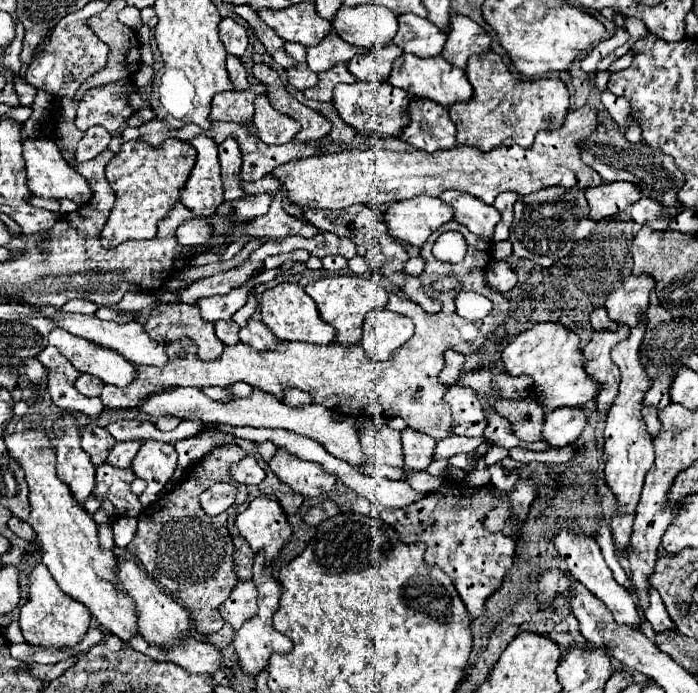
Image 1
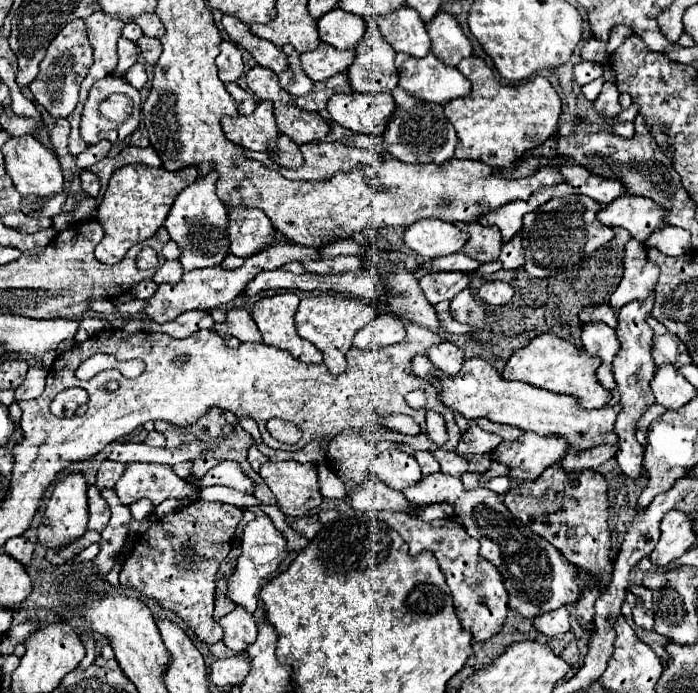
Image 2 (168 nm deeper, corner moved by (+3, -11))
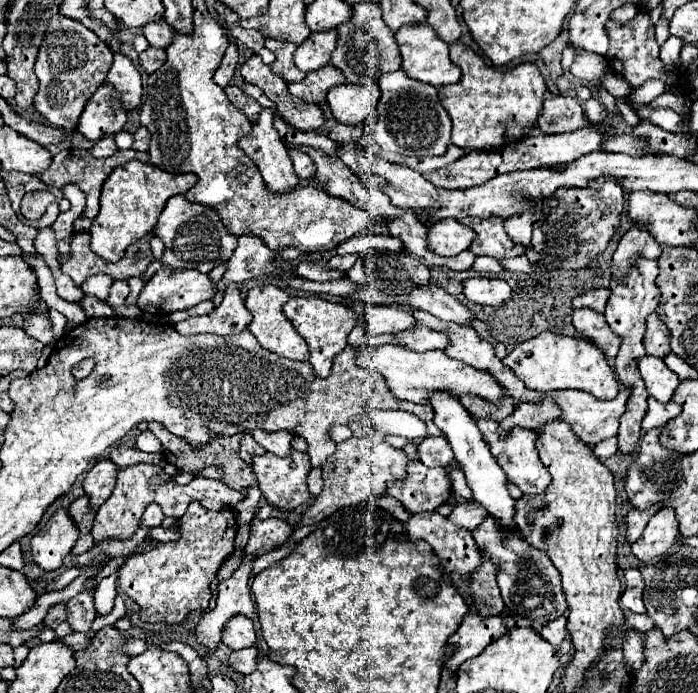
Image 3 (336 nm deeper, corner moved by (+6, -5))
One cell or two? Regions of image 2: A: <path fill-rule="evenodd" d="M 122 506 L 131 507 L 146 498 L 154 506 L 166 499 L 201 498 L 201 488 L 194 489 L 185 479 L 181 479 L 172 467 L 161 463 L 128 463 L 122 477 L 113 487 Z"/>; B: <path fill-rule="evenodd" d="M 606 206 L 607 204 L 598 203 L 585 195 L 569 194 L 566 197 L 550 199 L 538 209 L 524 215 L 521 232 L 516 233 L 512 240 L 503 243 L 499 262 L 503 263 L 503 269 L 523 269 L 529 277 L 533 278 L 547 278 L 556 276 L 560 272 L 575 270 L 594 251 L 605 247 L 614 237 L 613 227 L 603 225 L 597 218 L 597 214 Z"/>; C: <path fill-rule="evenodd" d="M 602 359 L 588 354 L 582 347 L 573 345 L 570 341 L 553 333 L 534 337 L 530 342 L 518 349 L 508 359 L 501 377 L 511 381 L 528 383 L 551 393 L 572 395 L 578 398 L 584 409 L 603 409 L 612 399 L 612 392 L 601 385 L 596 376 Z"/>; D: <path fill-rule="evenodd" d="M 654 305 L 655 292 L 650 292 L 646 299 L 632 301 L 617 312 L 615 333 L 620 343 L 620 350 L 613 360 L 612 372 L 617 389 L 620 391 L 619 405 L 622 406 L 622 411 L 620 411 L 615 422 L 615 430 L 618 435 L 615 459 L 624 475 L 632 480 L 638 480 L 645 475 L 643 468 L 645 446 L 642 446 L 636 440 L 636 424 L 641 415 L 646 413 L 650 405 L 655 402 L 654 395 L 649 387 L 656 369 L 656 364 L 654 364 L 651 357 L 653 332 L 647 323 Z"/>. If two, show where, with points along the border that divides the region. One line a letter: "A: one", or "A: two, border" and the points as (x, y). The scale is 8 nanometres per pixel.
A: one
B: two, border (521, 232), (523, 233), (521, 246), (524, 251), (525, 261), (523, 268)
C: one
D: one

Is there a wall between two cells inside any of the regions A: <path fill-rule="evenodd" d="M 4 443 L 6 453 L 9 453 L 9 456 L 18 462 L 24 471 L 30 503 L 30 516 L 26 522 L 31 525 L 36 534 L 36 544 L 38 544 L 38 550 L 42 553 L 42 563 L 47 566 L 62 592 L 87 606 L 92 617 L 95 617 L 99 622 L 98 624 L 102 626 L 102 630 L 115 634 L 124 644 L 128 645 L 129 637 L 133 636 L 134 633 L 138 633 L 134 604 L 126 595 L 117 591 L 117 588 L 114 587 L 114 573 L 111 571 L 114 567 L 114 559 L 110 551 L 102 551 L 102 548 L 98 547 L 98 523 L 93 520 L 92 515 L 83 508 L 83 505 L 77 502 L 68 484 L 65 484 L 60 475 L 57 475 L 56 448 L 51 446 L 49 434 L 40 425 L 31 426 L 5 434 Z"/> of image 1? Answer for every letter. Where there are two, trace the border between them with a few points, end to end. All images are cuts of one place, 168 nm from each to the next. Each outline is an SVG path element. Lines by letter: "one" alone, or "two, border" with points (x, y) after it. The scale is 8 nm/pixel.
A: one

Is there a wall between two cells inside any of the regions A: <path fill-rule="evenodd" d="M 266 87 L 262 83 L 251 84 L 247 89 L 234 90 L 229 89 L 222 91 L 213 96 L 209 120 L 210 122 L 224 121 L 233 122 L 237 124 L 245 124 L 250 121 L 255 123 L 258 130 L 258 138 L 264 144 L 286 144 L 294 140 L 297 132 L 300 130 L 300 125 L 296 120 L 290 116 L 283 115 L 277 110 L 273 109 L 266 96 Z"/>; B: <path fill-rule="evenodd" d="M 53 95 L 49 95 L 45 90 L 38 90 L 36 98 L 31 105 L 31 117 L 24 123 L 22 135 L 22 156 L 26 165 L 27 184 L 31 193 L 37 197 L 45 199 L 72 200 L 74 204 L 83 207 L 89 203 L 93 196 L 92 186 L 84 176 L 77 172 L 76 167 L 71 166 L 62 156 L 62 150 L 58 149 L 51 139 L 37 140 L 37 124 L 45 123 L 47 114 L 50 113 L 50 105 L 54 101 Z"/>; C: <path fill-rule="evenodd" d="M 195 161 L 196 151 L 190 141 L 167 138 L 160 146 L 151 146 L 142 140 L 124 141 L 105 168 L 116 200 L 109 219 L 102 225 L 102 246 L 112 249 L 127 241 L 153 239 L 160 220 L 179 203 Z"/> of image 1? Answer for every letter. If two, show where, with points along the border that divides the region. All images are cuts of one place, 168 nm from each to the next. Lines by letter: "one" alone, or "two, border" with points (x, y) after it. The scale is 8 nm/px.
A: two, border (265, 94), (259, 93), (254, 98), (252, 120)
B: one
C: one

